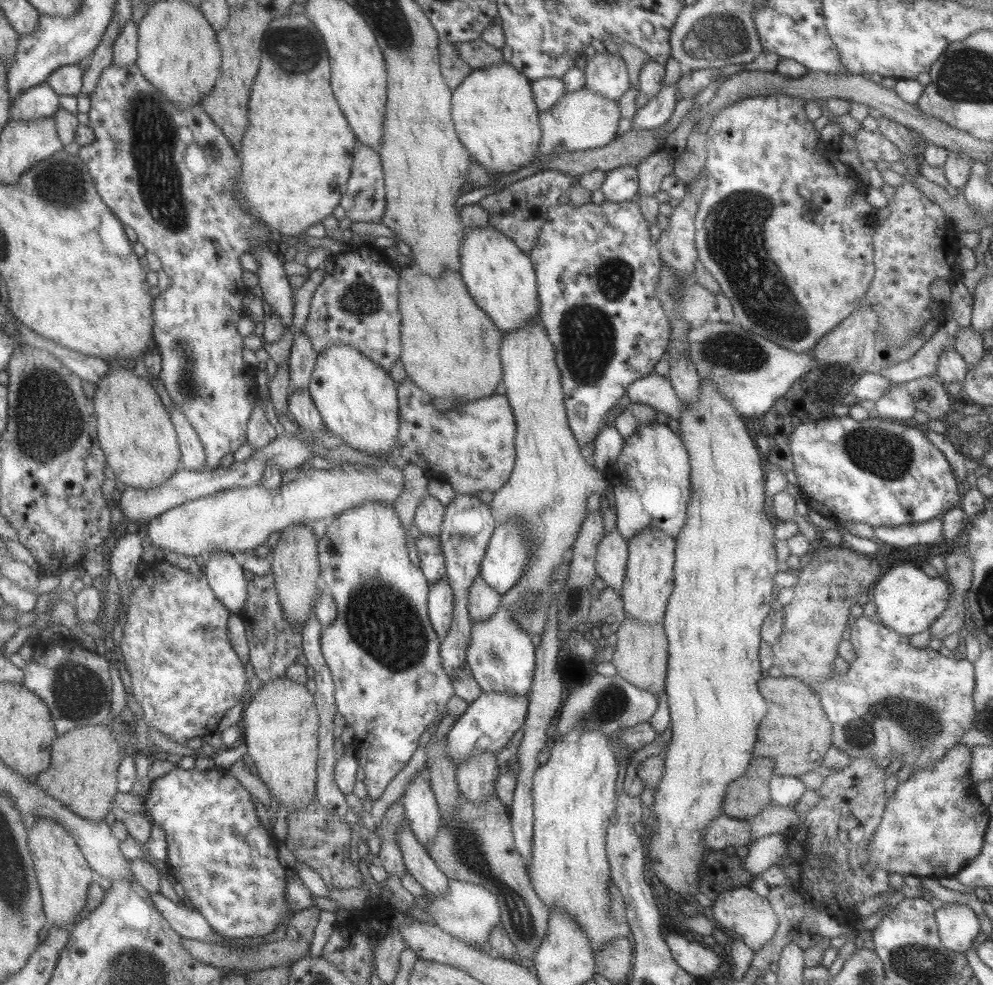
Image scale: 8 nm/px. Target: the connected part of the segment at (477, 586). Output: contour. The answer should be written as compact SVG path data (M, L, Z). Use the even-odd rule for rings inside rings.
M478 574L469 586L466 609L472 623L489 620L498 611L501 594L495 592Z

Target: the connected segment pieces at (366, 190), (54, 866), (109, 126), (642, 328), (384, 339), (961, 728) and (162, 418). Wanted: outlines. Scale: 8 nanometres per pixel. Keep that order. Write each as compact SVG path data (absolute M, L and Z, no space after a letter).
M355 143L352 169L347 180L346 191L341 195L338 204L344 209L347 222L380 222L384 211L384 176L377 150L371 150L364 144Z
M39 817L27 826L27 829L26 843L30 850L36 882L41 893L43 915L45 915L48 928L72 924L77 914L85 908L86 895L96 875L89 869L73 837L67 834L63 826Z
M136 63L129 66L115 66L110 64L98 78L96 87L88 95L90 99L88 111L88 126L93 131L93 142L80 146L76 155L81 162L85 163L87 172L93 181L93 187L105 206L117 217L117 220L125 226L132 228L136 234L136 241L142 244L145 250L153 252L159 258L161 268L170 280L166 289L162 290L152 302L152 345L156 347L161 357L160 371L156 376L167 396L171 399L172 405L179 408L181 415L189 422L203 446L205 454L205 466L203 469L219 467L219 460L226 454L232 454L246 443L245 432L247 422L253 406L258 401L258 393L254 379L255 369L245 363L241 358L243 337L235 329L236 322L243 314L242 300L249 288L243 284L241 273L243 268L239 263L239 256L245 252L252 252L254 242L265 242L268 239L269 231L266 232L264 223L258 222L258 215L253 208L251 214L241 209L237 199L233 195L233 181L240 179L241 161L238 152L230 146L230 142L224 137L221 129L213 124L213 121L205 114L201 104L196 104L187 110L179 110L164 98L150 82L147 82Z
M604 200L601 204L585 203L581 206L572 206L569 202L563 205L556 203L548 208L546 219L541 225L536 243L528 252L536 276L539 304L538 318L549 342L553 345L554 361L560 374L563 392L562 402L565 405L568 426L579 447L583 447L584 444L594 440L594 437L603 427L603 419L605 419L609 408L613 407L625 395L625 389L629 384L653 372L653 366L663 356L668 346L670 326L660 302L654 295L661 264L660 254L655 240L651 239L651 235L649 235L648 228L649 225L640 213L640 208L635 200L624 200L623 202L607 202Z
M361 243L347 251L331 254L321 264L324 270L323 279L315 289L310 300L307 319L300 328L312 344L313 350L321 354L330 344L348 344L358 350L373 364L385 372L397 362L401 352L400 314L398 309L399 273L392 265L391 253L377 248L373 243Z
M864 614L857 617L849 628L849 641L855 651L855 658L848 663L849 668L845 674L833 674L814 686L821 698L821 708L832 726L830 743L850 758L869 758L879 762L885 756L892 756L891 760L902 760L901 765L910 763L913 770L935 764L972 728L976 716L972 701L974 666L965 658L948 658L928 646L923 649L911 647L907 636L873 622Z
M109 364L106 375L95 385L91 402L96 416L99 449L103 452L106 466L121 484L145 491L159 486L180 468L180 452L174 427L156 389L149 384L148 377L134 375L133 369L112 369Z

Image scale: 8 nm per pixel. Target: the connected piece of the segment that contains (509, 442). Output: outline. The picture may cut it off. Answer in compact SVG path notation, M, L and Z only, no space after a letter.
M408 376L396 386L396 396L399 429L397 429L397 439L393 449L389 453L379 455L384 464L399 470L405 468L407 464L415 464L421 470L430 473L443 473L446 476L445 480L456 494L473 495L481 490L490 490L493 494L509 478L516 456L514 450L516 427L513 425L512 411L507 397L495 393L450 410L439 411L431 404L433 398L413 385L413 381L409 380Z

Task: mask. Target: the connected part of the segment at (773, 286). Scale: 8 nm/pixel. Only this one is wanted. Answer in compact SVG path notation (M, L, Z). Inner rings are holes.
M775 92L774 94L764 95L764 94L753 94L747 98L738 99L733 104L725 107L723 110L715 113L713 117L713 121L711 121L710 127L706 130L706 159L704 162L704 168L707 172L707 181L705 184L705 188L701 193L701 198L698 203L698 207L694 216L694 247L696 250L696 255L698 256L699 262L701 262L702 266L704 266L717 280L717 284L719 284L719 288L721 288L721 294L725 296L725 298L729 298L729 302L731 302L731 306L733 306L733 314L735 318L735 322L738 323L739 326L743 327L745 330L756 334L757 336L761 336L765 340L769 340L769 342L773 342L780 346L781 348L786 348L795 354L801 354L803 352L809 351L810 348L817 344L819 339L826 333L829 332L832 328L835 328L837 324L839 324L846 316L849 316L856 308L859 308L862 305L862 299L864 298L865 292L869 288L870 280L874 275L874 266L873 266L873 247L872 247L872 236L873 236L873 226L874 223L877 222L875 213L877 209L871 206L865 198L867 194L867 190L869 188L868 184L862 182L862 180L857 177L857 172L848 167L846 164L843 164L837 156L838 146L832 146L830 143L823 142L819 138L819 132L817 132L812 124L811 120L807 120L805 116L806 108L810 106L803 98L797 98L796 96L787 96L782 92ZM802 186L809 190L811 193L811 200L805 201L803 197L801 197L797 192L797 187Z

